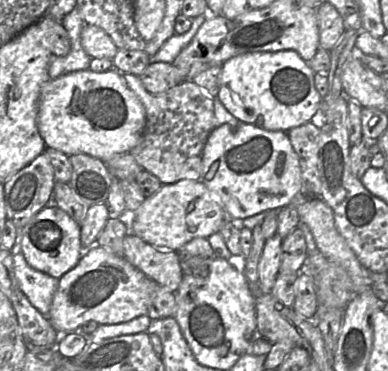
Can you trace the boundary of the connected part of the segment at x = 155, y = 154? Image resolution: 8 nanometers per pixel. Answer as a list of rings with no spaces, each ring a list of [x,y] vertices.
[[[123,74],[124,80],[143,104],[146,124],[139,143],[130,151],[136,162],[156,176],[162,185],[183,179],[201,180],[203,149],[214,125],[214,101],[200,86],[186,80],[159,95],[149,93],[138,76]]]

